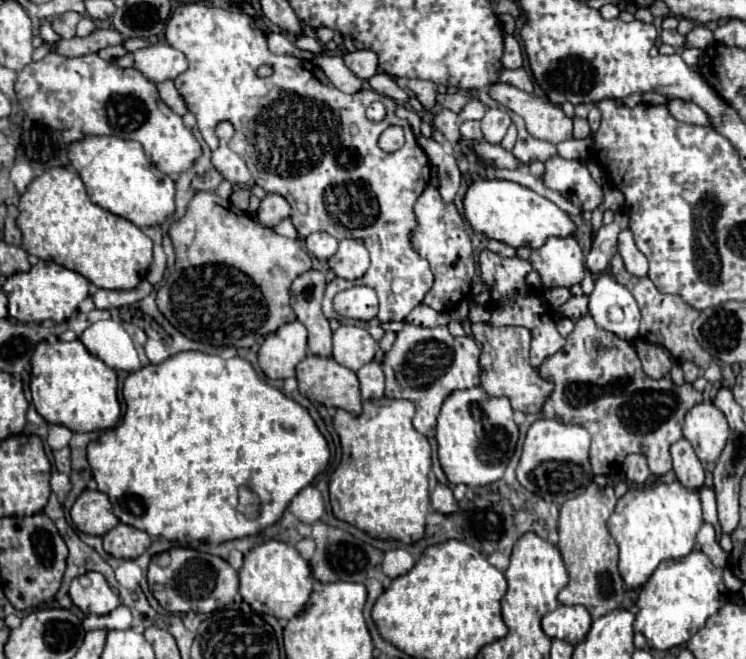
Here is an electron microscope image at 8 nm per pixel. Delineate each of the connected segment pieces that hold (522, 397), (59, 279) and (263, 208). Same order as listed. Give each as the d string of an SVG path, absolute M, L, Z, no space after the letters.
M489 323L473 325L475 341L483 345L481 349L481 387L491 397L507 397L511 407L523 413L539 413L545 399L549 397L553 385L543 381L539 373L529 365L531 333L523 327L493 327Z
M39 261L31 267L31 271L7 277L1 291L9 299L9 317L21 323L41 323L45 319L61 323L77 311L77 305L85 297L89 297L89 285L91 283L83 275L71 269L65 269L53 261Z
M267 193L265 199L261 199L261 205L259 205L259 221L263 227L273 227L277 225L279 221L283 221L285 217L289 217L289 203L277 195L277 193Z

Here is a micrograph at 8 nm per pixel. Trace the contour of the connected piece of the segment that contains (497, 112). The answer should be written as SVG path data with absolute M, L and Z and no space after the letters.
M487 109L485 117L481 119L481 129L487 143L501 143L507 129L511 125L511 117L503 109Z

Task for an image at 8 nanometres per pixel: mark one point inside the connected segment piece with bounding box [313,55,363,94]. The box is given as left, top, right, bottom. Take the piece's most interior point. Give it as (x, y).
(339, 74)

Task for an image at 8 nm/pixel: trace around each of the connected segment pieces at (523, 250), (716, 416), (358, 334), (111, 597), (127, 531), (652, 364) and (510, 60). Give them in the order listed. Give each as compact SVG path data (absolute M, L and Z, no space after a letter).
M549 237L543 247L519 247L517 257L531 261L545 287L573 287L583 281L583 251L575 237Z
M699 403L685 417L683 437L693 445L701 463L715 463L729 439L729 425L713 403Z
M341 325L333 333L333 359L343 367L357 371L375 357L377 343L361 327Z
M95 571L73 579L69 597L71 597L73 605L77 605L83 613L107 615L115 607L119 607L119 597L107 585L105 577Z
M119 523L103 535L103 549L119 559L135 559L151 545L151 537L131 525Z
M637 339L635 351L643 363L643 371L651 379L661 379L663 375L669 373L671 365L673 365L673 357L661 345L653 345L653 343L647 343L643 339Z
M505 35L505 55L501 61L503 61L505 69L521 69L523 67L521 45L513 35Z

